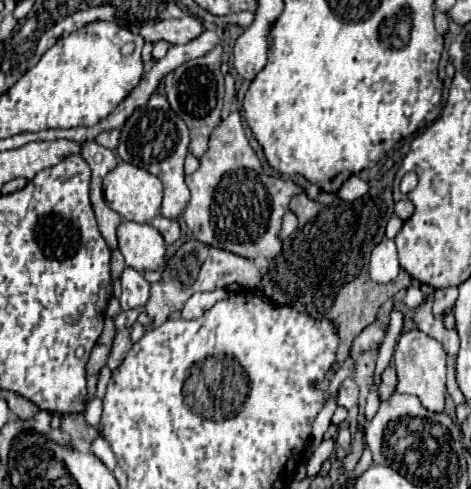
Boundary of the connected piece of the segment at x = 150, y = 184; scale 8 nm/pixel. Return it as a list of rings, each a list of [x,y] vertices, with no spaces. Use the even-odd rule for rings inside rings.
[[[120,161],[118,167],[114,171],[110,171],[104,179],[104,199],[116,213],[122,215],[122,219],[136,221],[136,223],[150,223],[152,217],[156,217],[160,211],[162,181],[156,175],[152,175],[136,165]]]

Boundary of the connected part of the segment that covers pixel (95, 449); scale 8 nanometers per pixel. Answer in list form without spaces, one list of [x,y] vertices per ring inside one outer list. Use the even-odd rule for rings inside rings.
[[[98,435],[98,437],[90,443],[90,449],[92,449],[92,453],[94,453],[110,471],[116,467],[116,457],[114,457],[108,441],[106,441],[102,435]]]

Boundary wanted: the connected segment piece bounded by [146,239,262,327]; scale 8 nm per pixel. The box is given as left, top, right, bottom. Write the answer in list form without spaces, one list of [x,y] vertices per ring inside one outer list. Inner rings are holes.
[[[192,239],[192,241],[184,243],[176,251],[176,255],[166,263],[162,281],[152,285],[150,301],[146,303],[146,313],[152,317],[152,327],[158,327],[170,317],[170,313],[180,311],[182,305],[188,301],[188,297],[198,291],[212,291],[212,289],[226,287],[230,283],[238,283],[248,289],[258,289],[260,281],[262,281],[262,275],[256,269],[252,259],[246,259],[236,253],[228,253],[228,251],[222,251],[222,249],[204,245],[196,239]]]

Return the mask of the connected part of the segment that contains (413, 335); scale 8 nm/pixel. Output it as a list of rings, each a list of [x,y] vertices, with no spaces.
[[[406,331],[400,335],[394,351],[394,367],[398,371],[398,393],[410,393],[420,399],[424,409],[442,413],[446,401],[446,353],[442,345],[422,331]]]

